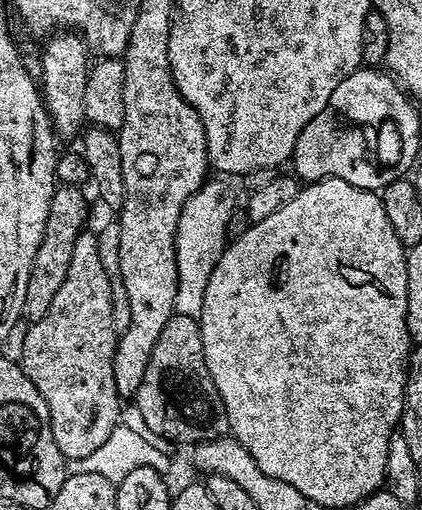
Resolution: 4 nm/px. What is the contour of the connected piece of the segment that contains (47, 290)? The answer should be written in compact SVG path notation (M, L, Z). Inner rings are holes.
M61 185L50 200L50 212L46 216L46 228L42 232L42 244L34 256L34 264L30 272L30 282L26 284L26 300L23 317L29 323L42 320L58 288L62 288L62 280L66 280L66 268L70 268L70 256L74 256L74 240L85 233L84 221L88 218L88 202L84 199L85 191L79 186Z

